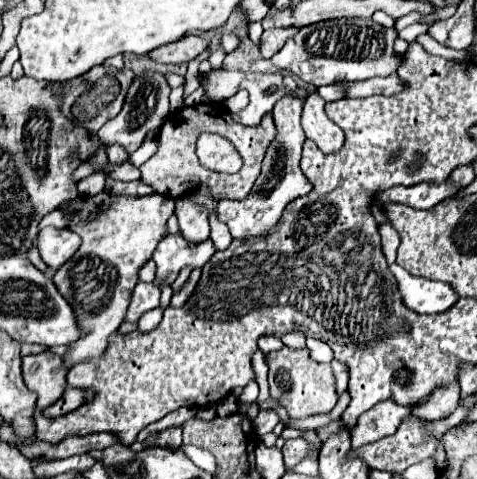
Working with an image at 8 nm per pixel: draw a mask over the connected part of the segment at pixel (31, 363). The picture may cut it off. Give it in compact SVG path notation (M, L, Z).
M51 352L25 356L23 380L31 392L37 392L37 410L45 410L61 398L67 386L63 360Z

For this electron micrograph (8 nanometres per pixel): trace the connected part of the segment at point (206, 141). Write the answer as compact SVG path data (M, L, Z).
M205 132L199 136L197 156L205 168L215 170L215 172L225 172L225 174L239 172L243 164L239 152L229 146L229 140L211 132Z

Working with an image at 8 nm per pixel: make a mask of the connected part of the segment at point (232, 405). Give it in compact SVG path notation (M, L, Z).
M232 394L228 395L225 399L217 405L217 416L219 417L227 417L231 414L235 414L237 412L238 404L237 399Z

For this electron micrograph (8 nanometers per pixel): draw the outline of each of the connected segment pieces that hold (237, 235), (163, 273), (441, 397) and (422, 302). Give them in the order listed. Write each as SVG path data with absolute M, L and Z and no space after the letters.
M285 76L285 90L287 94L275 104L273 108L273 118L275 118L275 138L273 144L269 144L265 160L263 160L263 168L259 174L259 180L255 182L255 186L251 188L249 196L245 200L219 200L217 202L217 218L227 224L231 236L235 240L249 240L249 238L257 238L263 236L265 232L269 232L269 228L273 228L273 224L277 224L277 220L281 220L283 210L289 202L293 202L295 198L303 196L309 192L309 180L303 176L301 168L299 168L299 160L301 160L301 146L305 142L305 134L301 130L301 108L303 102L293 96L295 92L295 80L291 76Z
M171 216L167 222L167 234L159 242L157 250L153 252L153 260L157 262L155 286L173 284L185 266L201 268L213 254L215 254L215 246L211 240L195 248L189 242L185 242L177 226L177 216Z
M451 384L443 392L437 390L433 392L433 398L425 404L419 404L413 408L413 414L419 418L429 418L429 420L439 420L451 416L459 406L459 386Z
M391 264L389 268L397 280L401 300L409 310L417 314L437 314L457 302L457 294L449 284L411 276L399 264Z

